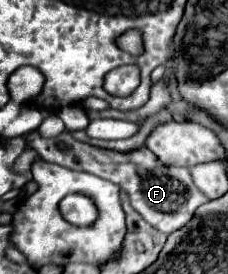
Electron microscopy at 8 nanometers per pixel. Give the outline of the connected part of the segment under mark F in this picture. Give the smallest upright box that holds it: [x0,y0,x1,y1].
[26,131,206,235]

